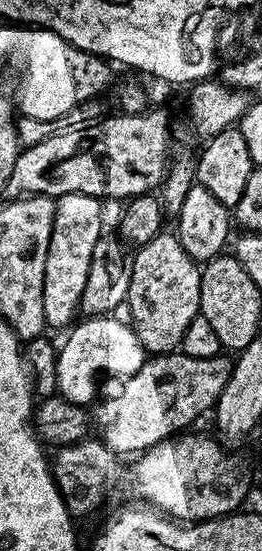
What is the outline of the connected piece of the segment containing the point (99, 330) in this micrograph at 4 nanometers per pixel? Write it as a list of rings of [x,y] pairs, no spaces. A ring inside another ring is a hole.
[[[93,315],[80,320],[69,332],[69,337],[58,350],[56,390],[69,403],[84,407],[92,404],[97,387],[97,375],[121,375],[128,377],[144,364],[147,352],[137,339],[134,329],[121,323],[113,315]],[[91,401],[91,402],[90,402]]]

